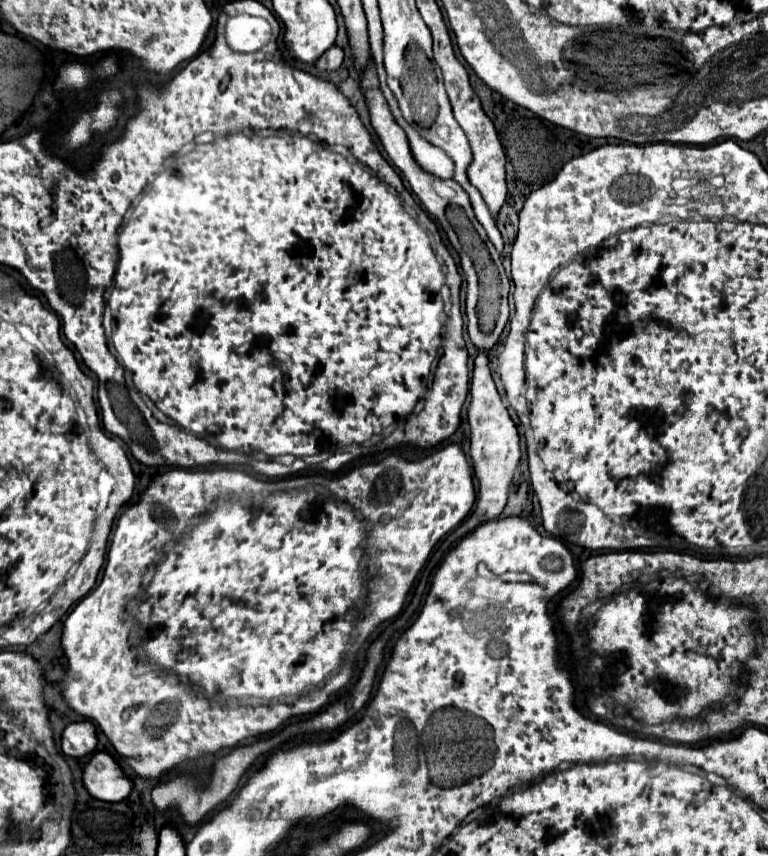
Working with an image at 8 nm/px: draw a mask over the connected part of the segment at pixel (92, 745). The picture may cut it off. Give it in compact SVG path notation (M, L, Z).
M76 721L70 723L62 733L62 751L70 757L84 757L94 753L98 745L96 727L90 721Z

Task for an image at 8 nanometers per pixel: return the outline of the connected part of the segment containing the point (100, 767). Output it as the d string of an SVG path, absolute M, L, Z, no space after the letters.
M96 751L84 767L84 785L94 799L116 803L130 795L134 781L110 753Z

